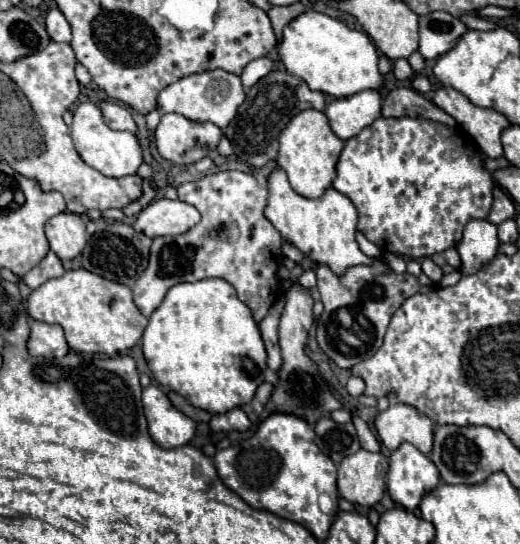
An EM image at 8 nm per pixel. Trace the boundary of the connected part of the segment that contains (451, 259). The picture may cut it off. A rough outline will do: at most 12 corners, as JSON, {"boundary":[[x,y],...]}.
{"boundary":[[448,249],[444,253],[434,255],[440,267],[452,265],[460,269],[460,255],[456,249]]}

